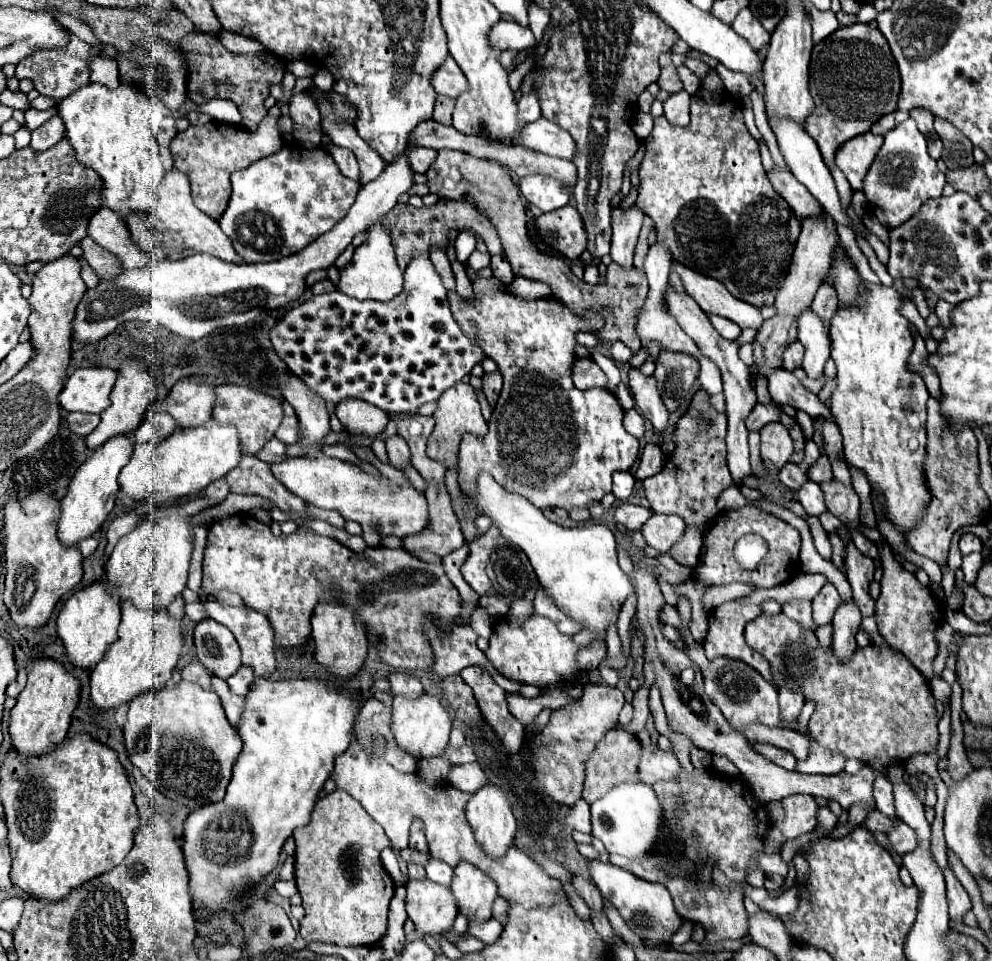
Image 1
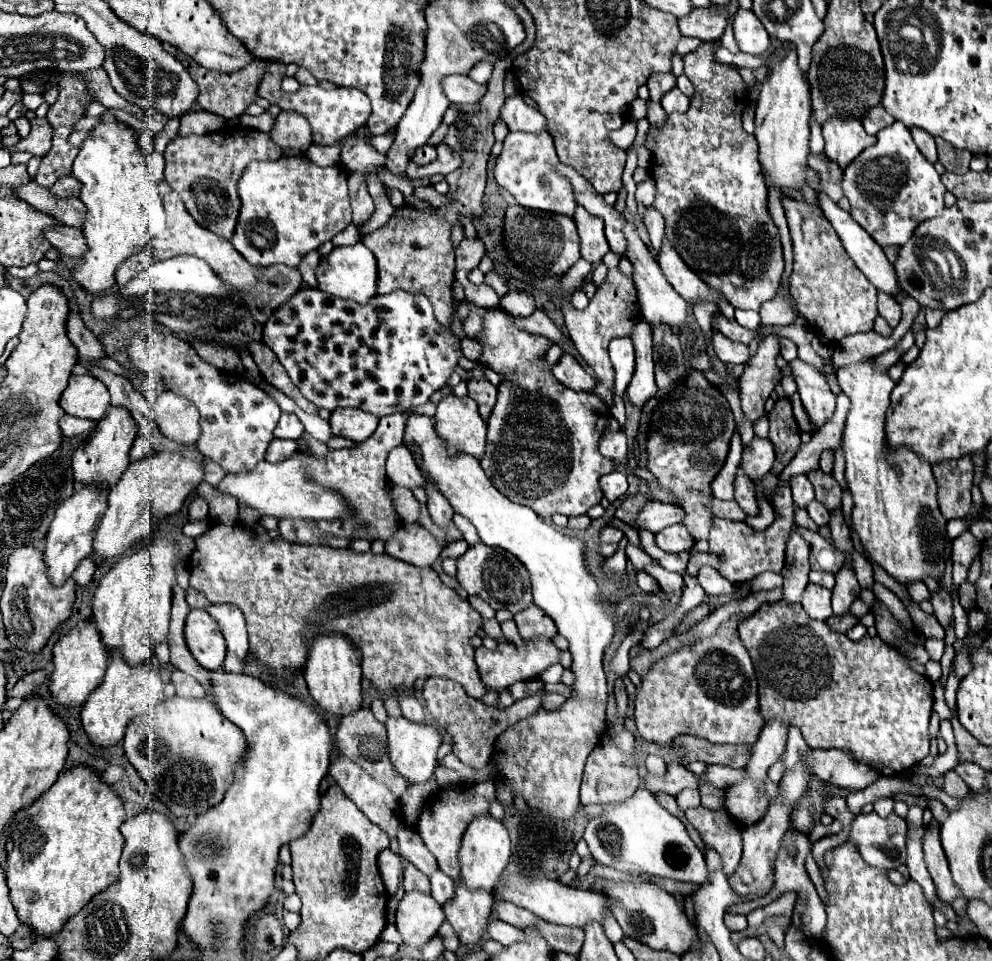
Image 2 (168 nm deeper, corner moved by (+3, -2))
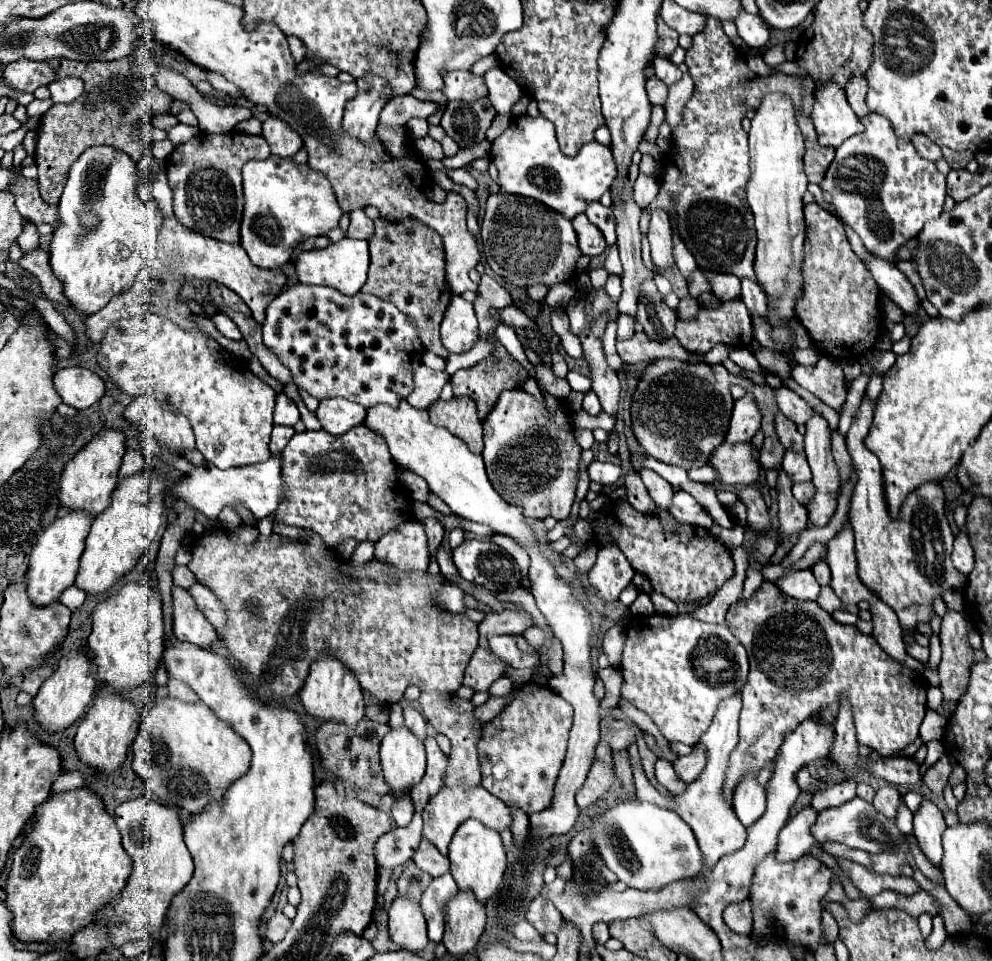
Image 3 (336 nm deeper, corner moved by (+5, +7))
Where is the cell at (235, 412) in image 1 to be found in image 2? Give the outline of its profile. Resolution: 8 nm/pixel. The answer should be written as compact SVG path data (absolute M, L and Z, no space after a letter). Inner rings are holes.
M141 332L131 338L127 352L141 374L149 378L153 378L153 374L159 374L169 384L169 390L179 392L181 396L189 396L189 400L197 406L203 430L201 438L197 440L197 448L207 458L221 464L233 474L249 472L257 462L265 458L265 450L273 440L273 430L281 416L281 408L261 388L203 362L191 344L171 334Z

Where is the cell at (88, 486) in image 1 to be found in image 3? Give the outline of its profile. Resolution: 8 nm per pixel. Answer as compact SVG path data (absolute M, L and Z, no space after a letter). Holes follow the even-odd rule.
M67 513L55 519L33 547L29 569L27 569L27 595L35 607L47 607L59 599L59 595L75 583L79 569L79 557L85 547L85 539L91 527L91 519L83 513Z

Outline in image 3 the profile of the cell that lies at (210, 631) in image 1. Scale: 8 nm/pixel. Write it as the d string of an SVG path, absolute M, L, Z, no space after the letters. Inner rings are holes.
M173 585L171 597L173 597L173 635L179 641L187 641L207 649L207 645L217 639L215 627L207 623L201 611L197 611L197 607L193 607L193 597L187 593L187 589Z

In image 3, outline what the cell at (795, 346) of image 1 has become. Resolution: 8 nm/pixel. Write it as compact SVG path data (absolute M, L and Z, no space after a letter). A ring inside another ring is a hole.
M743 279L743 281L741 281L741 287L743 287L741 299L743 299L743 303L751 309L751 315L761 315L761 317L765 317L767 301L765 301L765 293L763 293L763 289L759 287L759 283L757 283L757 281L751 281L751 279Z

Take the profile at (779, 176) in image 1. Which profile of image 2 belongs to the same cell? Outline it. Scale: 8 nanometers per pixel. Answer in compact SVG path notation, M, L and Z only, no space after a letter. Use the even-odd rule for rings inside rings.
M783 196L783 208L793 240L793 274L791 274L791 294L799 304L801 316L817 330L823 340L839 342L847 334L869 332L877 316L877 290L859 272L855 262L843 252L839 236L831 228L829 220L819 212L819 206L809 202Z

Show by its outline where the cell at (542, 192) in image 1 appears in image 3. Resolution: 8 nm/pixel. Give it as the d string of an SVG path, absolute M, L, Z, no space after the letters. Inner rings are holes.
M521 115L511 119L511 125L491 145L491 159L497 165L497 185L503 193L533 197L567 219L585 213L587 205L599 201L617 177L617 165L609 147L591 141L581 145L575 157L567 157L559 149L553 123L545 117Z

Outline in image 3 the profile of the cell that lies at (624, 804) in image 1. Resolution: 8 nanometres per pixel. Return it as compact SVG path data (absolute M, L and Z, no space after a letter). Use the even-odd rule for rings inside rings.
M635 801L635 803L617 803L613 807L609 807L603 813L593 815L587 821L587 827L593 831L593 843L599 849L605 865L617 873L617 877L633 889L639 891L659 891L661 887L665 887L671 881L679 881L679 879L691 879L695 875L699 875L703 871L703 855L701 849L697 845L697 839L691 831L691 827L671 809L663 809L659 805L653 803L645 803L645 801Z

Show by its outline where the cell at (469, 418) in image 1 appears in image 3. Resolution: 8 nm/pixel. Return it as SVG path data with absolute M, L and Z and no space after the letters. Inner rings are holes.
M453 397L449 401L435 401L429 407L429 419L459 437L471 453L483 451L483 429L473 399Z

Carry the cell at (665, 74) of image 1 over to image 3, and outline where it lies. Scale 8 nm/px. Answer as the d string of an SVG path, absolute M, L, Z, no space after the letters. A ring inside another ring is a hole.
M657 77L647 79L647 97L649 97L651 105L665 105L667 85L661 83L661 79L657 79Z

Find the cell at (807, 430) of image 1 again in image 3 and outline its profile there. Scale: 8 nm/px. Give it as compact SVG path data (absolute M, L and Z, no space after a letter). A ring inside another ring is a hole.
M737 347L735 350L732 350L729 358L742 369L766 375L754 355L752 355L745 347Z

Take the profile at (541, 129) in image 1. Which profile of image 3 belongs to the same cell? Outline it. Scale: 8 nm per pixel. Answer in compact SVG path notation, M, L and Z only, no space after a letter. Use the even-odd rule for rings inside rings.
M501 67L489 69L485 73L485 83L489 87L489 101L497 113L511 113L513 103L523 95L521 87L517 87Z

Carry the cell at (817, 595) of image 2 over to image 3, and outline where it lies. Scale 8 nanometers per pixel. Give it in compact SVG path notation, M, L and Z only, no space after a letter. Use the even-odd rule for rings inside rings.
M801 569L795 573L789 573L775 581L775 585L781 589L781 593L797 599L797 601L815 601L819 595L819 583L813 577L811 569Z

